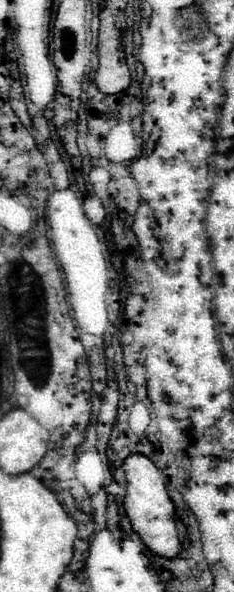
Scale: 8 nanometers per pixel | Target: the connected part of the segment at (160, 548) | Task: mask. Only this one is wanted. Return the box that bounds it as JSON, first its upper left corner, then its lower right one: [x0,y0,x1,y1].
[123,453,181,557]

